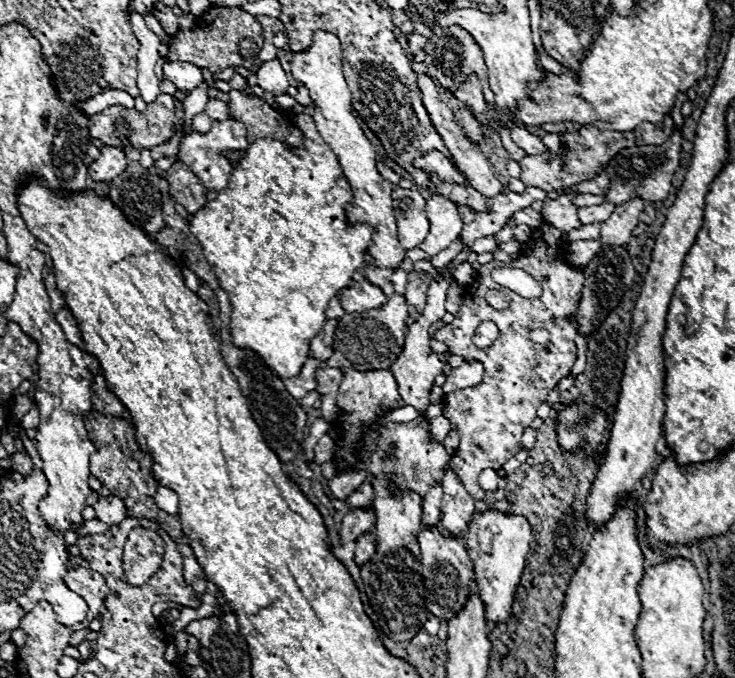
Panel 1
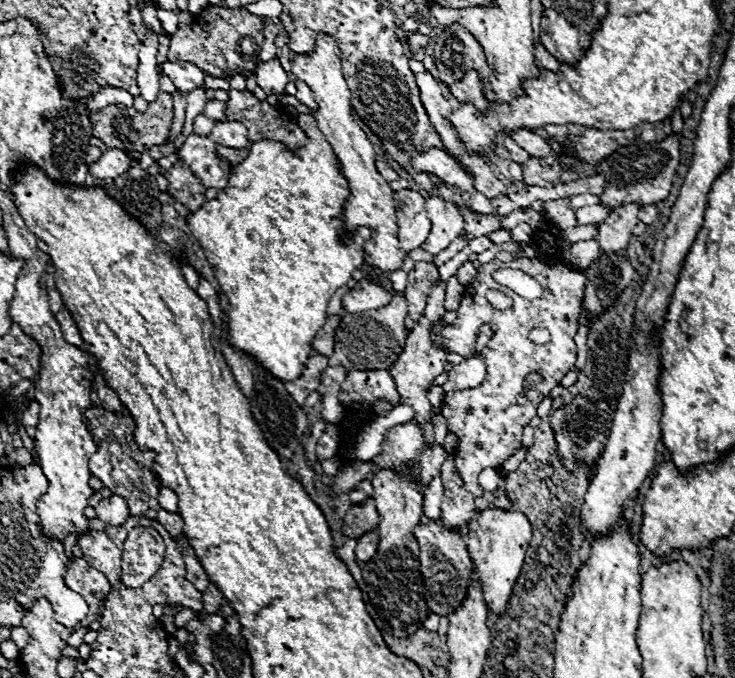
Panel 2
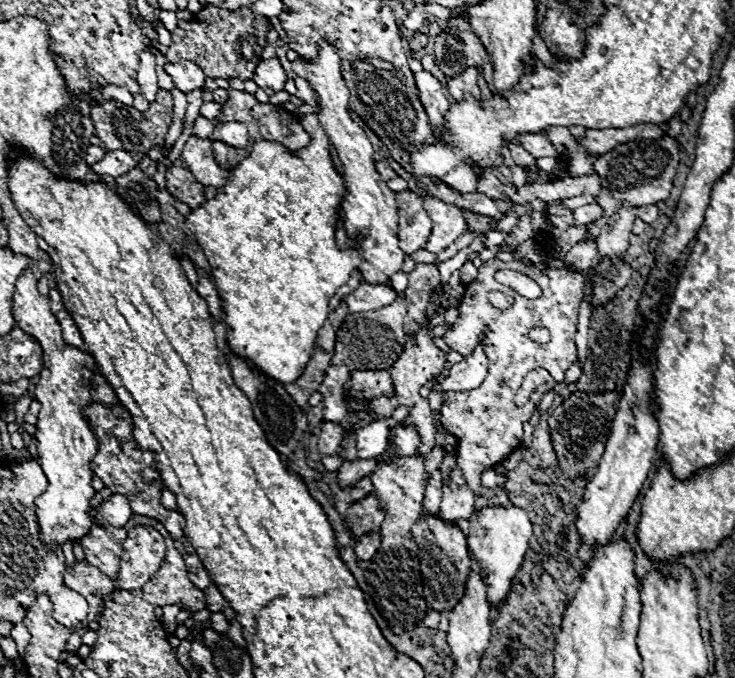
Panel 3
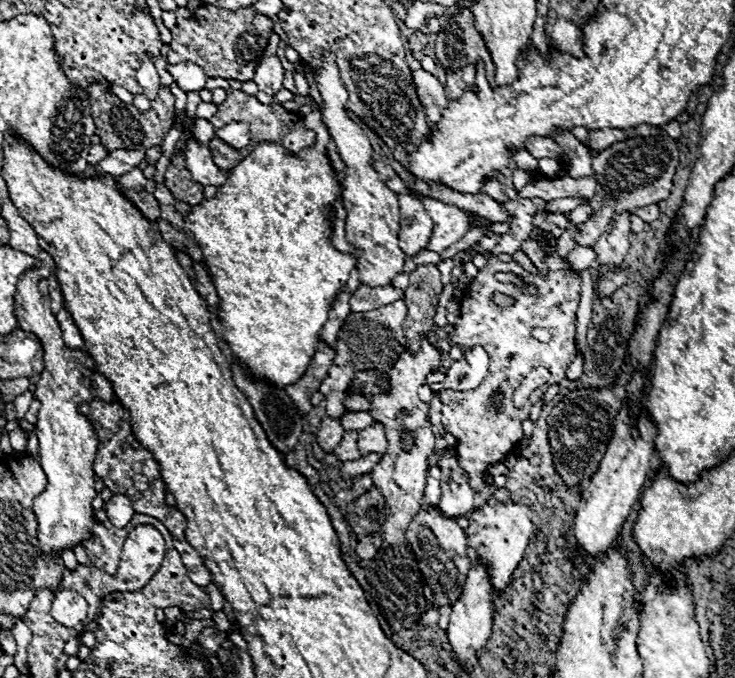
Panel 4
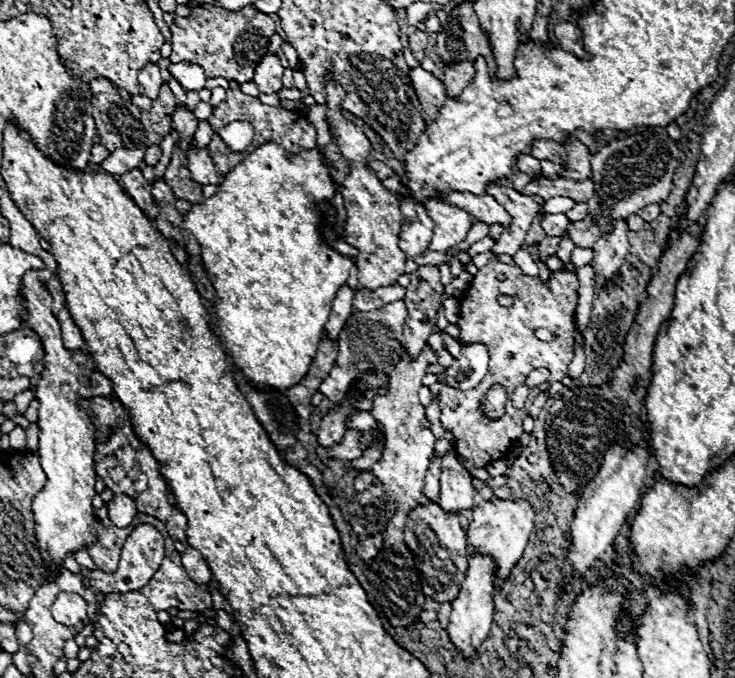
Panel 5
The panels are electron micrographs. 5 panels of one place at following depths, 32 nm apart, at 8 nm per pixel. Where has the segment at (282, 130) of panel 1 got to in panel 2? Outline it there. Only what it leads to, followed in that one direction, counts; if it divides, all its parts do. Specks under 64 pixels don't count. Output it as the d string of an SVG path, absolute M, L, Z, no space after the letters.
M228 90L228 94L230 94L230 98L226 102L226 118L224 120L242 120L246 124L250 142L266 138L266 140L282 142L290 150L296 150L296 148L300 148L300 146L304 146L308 142L306 132L298 126L296 118L290 116L286 110L276 108L276 106L272 106L268 102L260 102L258 98L254 98L254 94L250 94L246 90L244 92L240 92L240 90Z

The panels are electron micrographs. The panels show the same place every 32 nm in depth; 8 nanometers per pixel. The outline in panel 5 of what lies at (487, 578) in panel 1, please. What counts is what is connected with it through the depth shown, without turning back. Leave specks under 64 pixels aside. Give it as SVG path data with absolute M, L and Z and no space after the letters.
M490 498L472 510L472 522L466 534L468 534L470 546L474 546L478 552L488 554L496 560L498 580L504 580L510 574L512 566L522 556L532 530L534 530L534 508L530 506L530 502Z

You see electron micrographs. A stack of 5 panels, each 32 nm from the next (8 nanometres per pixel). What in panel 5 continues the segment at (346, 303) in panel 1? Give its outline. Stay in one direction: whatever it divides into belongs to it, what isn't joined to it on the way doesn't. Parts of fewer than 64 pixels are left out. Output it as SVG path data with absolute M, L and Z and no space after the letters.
M382 286L376 290L362 290L356 292L352 306L356 310L374 310L374 308L382 308L384 304L390 304L394 300L402 300L404 298L404 288L402 286Z

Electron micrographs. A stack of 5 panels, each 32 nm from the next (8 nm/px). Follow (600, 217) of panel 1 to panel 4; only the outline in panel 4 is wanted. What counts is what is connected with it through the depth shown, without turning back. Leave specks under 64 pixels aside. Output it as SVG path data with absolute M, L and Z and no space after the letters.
M580 204L578 208L570 210L570 220L572 220L574 224L578 224L578 222L584 222L590 214L592 214L592 208L590 208L588 204Z

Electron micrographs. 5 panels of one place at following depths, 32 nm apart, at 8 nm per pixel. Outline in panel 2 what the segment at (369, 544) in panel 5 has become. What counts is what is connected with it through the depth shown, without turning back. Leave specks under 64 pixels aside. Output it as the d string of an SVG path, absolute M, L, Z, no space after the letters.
M368 532L368 534L360 536L358 544L356 544L358 562L368 562L376 554L376 548L378 548L378 534L376 532Z

